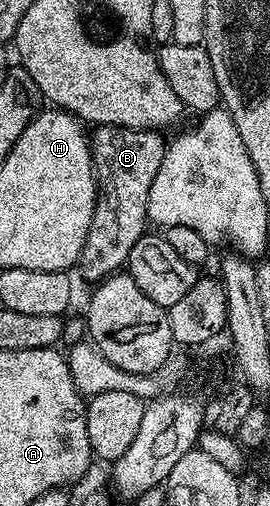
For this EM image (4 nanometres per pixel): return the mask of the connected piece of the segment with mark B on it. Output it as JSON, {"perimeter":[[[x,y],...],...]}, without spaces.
{"perimeter":[[[110,124],[94,127],[91,132],[91,147],[93,150],[93,171],[97,173],[97,205],[95,214],[91,218],[89,233],[81,251],[79,269],[92,282],[100,282],[106,276],[120,273],[129,263],[129,255],[139,242],[139,238],[146,235],[145,224],[149,219],[149,195],[151,182],[155,182],[155,174],[159,174],[159,166],[163,166],[163,158],[167,147],[162,133],[157,130],[143,128],[120,128]]]}

